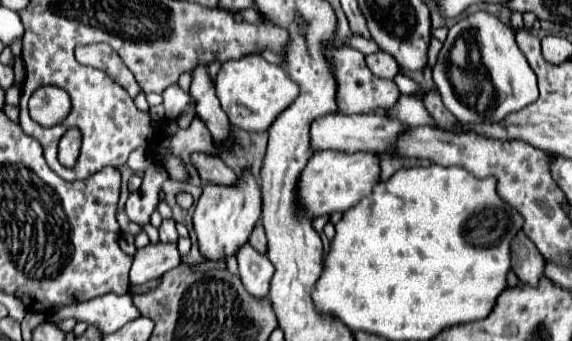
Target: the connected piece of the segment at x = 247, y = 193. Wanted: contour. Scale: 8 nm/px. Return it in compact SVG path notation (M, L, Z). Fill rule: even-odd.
M244 171L244 177L238 179L238 185L224 187L208 183L204 185L204 193L196 205L192 223L198 237L198 249L208 261L222 261L226 257L234 257L242 245L248 243L250 233L254 231L260 219L260 187L250 171Z

